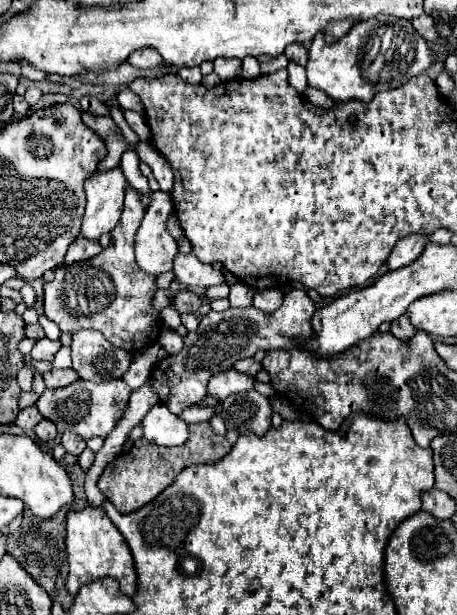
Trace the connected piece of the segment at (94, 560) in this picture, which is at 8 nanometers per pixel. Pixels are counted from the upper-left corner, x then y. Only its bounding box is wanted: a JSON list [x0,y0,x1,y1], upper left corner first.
[65,508,135,596]

